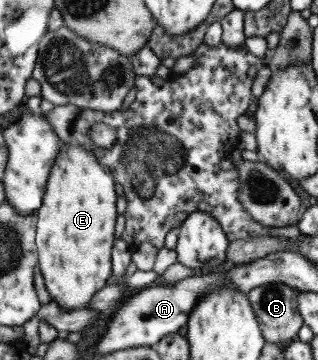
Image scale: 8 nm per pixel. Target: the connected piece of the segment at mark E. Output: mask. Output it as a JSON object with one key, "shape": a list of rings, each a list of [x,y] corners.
{"shape":[[[59,141],[59,151],[49,169],[41,204],[35,212],[34,243],[44,287],[51,300],[61,309],[87,308],[87,301],[107,284],[107,278],[111,276],[110,252],[114,240],[113,224],[117,216],[115,200],[118,197],[113,186],[115,181],[103,170],[91,149],[85,149],[77,142]]]}

